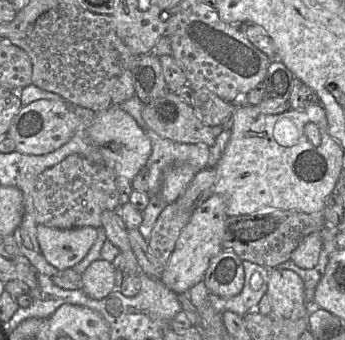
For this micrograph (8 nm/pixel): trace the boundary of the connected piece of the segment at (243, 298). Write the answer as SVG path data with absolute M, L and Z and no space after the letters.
M242 260L245 283L242 291L233 297L223 298L209 293L209 301L218 313L234 312L246 315L251 308L258 306L261 298L267 294L270 270L262 265Z

